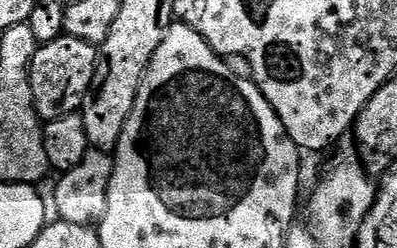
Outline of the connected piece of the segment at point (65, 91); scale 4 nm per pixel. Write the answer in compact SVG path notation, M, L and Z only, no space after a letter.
M63 35L39 44L32 59L30 82L38 116L43 122L55 121L81 110L97 66L98 49L92 43L84 43L84 39Z

